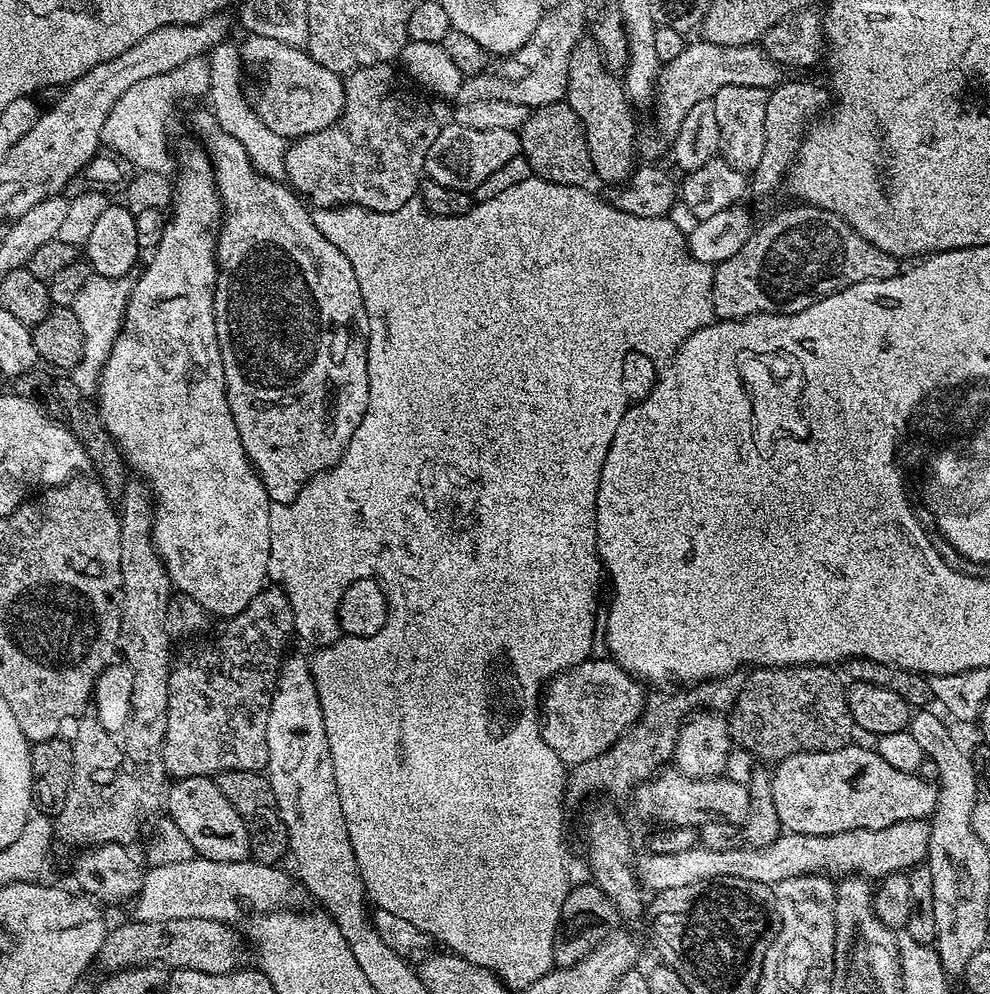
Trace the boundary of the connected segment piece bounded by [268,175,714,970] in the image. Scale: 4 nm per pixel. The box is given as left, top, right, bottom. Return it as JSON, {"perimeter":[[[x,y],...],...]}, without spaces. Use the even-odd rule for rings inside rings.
{"perimeter":[[[533,175],[533,176],[531,176],[531,178],[530,178],[530,179],[528,179],[528,180],[527,180],[527,181],[526,181],[526,182],[518,182],[518,186],[510,186],[510,190],[502,190],[502,194],[498,194],[498,195],[497,195],[497,196],[495,196],[495,197],[494,197],[494,198],[490,198],[490,199],[489,199],[489,200],[481,200],[481,201],[479,201],[479,202],[476,202],[476,203],[473,203],[473,206],[472,206],[472,208],[471,208],[471,210],[470,210],[470,211],[468,211],[468,212],[467,212],[467,213],[466,213],[466,214],[462,214],[462,215],[461,215],[461,216],[432,216],[432,215],[430,215],[430,213],[429,213],[429,212],[428,212],[428,211],[427,211],[427,210],[426,210],[426,209],[425,209],[425,208],[424,208],[424,204],[423,204],[423,203],[422,203],[422,201],[420,201],[420,200],[419,200],[419,198],[417,198],[417,199],[414,199],[414,200],[411,200],[411,201],[410,201],[410,202],[406,202],[406,206],[402,206],[402,207],[401,207],[401,208],[399,208],[399,209],[398,209],[398,210],[394,210],[394,211],[393,211],[393,212],[372,212],[372,211],[370,211],[370,210],[369,210],[369,208],[359,208],[359,206],[357,206],[357,204],[345,204],[345,205],[343,205],[343,206],[341,206],[341,207],[338,207],[338,208],[316,208],[316,209],[315,209],[315,211],[313,211],[313,212],[312,212],[312,220],[313,220],[313,221],[314,221],[314,222],[315,222],[315,223],[316,223],[316,225],[317,225],[317,226],[318,226],[318,230],[322,230],[322,234],[323,234],[323,235],[324,235],[324,237],[325,237],[325,238],[326,238],[326,239],[327,239],[327,240],[329,240],[329,241],[330,241],[330,242],[334,242],[334,246],[338,246],[338,250],[342,250],[342,254],[346,254],[346,258],[350,258],[350,266],[354,266],[354,274],[355,274],[355,275],[356,275],[356,277],[357,277],[357,278],[358,278],[358,282],[359,282],[359,283],[360,283],[360,289],[361,289],[361,290],[362,290],[362,302],[363,302],[363,303],[364,303],[364,305],[365,305],[365,306],[366,306],[366,314],[367,314],[367,315],[368,315],[368,381],[369,381],[369,382],[370,382],[370,398],[369,398],[369,399],[368,399],[368,405],[367,405],[367,406],[366,406],[366,414],[365,414],[365,415],[364,415],[364,417],[363,417],[363,418],[362,418],[362,422],[358,422],[358,430],[354,430],[354,438],[350,438],[350,442],[349,442],[349,443],[348,443],[348,445],[347,445],[347,446],[346,446],[346,450],[345,450],[345,451],[344,451],[344,457],[343,457],[343,458],[341,458],[341,459],[340,459],[340,461],[338,461],[338,463],[337,463],[337,464],[336,464],[336,465],[335,465],[335,466],[334,466],[334,467],[333,467],[333,468],[329,468],[329,469],[328,469],[328,471],[326,471],[326,472],[319,472],[319,474],[318,474],[318,475],[316,475],[316,476],[315,476],[315,478],[313,478],[313,479],[312,479],[312,480],[311,480],[311,482],[310,482],[310,483],[308,483],[308,485],[307,485],[307,486],[306,486],[306,487],[305,487],[305,488],[303,488],[303,490],[301,490],[301,491],[300,491],[300,492],[299,492],[299,493],[298,493],[298,494],[297,494],[297,496],[296,496],[296,497],[294,497],[294,499],[292,499],[292,500],[291,500],[291,502],[290,502],[290,503],[288,503],[288,504],[273,504],[273,505],[272,505],[272,509],[271,509],[271,510],[270,510],[270,558],[269,558],[269,559],[268,559],[268,580],[269,580],[269,581],[271,581],[271,583],[272,583],[272,584],[273,584],[273,585],[276,585],[276,586],[279,586],[279,587],[281,587],[281,588],[283,588],[283,590],[284,590],[284,592],[285,592],[285,594],[287,594],[287,596],[288,596],[288,601],[289,601],[289,602],[290,602],[290,610],[291,610],[291,611],[292,611],[292,626],[293,626],[293,629],[294,629],[294,632],[295,632],[295,635],[296,635],[296,636],[297,636],[297,637],[299,637],[299,636],[301,636],[301,638],[302,638],[302,639],[304,639],[304,640],[305,640],[305,642],[306,642],[306,643],[308,643],[308,644],[317,644],[317,646],[318,646],[318,647],[320,647],[320,648],[324,648],[324,647],[325,647],[325,648],[324,648],[324,649],[322,649],[322,650],[321,650],[321,652],[320,652],[320,653],[318,653],[318,654],[317,654],[317,656],[316,656],[316,657],[315,657],[315,656],[314,656],[314,655],[313,655],[313,656],[312,656],[312,657],[311,657],[311,660],[310,660],[310,667],[311,667],[311,670],[312,670],[312,677],[313,677],[313,678],[314,678],[314,686],[315,686],[315,687],[316,687],[316,689],[317,689],[317,690],[318,690],[318,702],[319,702],[319,703],[320,703],[320,705],[321,705],[321,706],[322,706],[322,718],[323,718],[323,719],[324,719],[324,725],[325,725],[325,726],[326,726],[326,734],[327,734],[327,735],[328,735],[328,741],[329,741],[329,742],[330,742],[330,758],[331,758],[331,759],[332,759],[332,761],[333,761],[333,762],[334,762],[334,778],[335,778],[335,779],[336,779],[336,785],[337,785],[337,786],[338,786],[338,798],[342,798],[342,814],[343,814],[343,815],[344,815],[344,817],[345,817],[345,818],[346,818],[346,830],[347,830],[347,831],[348,831],[348,833],[349,833],[349,834],[350,834],[350,842],[351,842],[351,843],[352,843],[352,845],[353,845],[353,846],[354,846],[354,858],[355,858],[355,859],[356,859],[356,861],[357,861],[357,862],[358,862],[358,870],[359,870],[359,871],[360,871],[360,873],[361,873],[361,874],[362,874],[362,882],[363,882],[363,883],[364,883],[364,890],[365,890],[365,893],[366,893],[366,896],[367,896],[367,899],[368,899],[368,900],[369,900],[369,901],[371,901],[371,903],[372,903],[372,904],[373,904],[373,905],[375,905],[375,907],[378,907],[378,908],[381,908],[381,909],[382,909],[382,910],[390,910],[390,914],[398,914],[398,918],[406,918],[406,922],[410,922],[410,923],[411,923],[411,924],[413,924],[413,925],[414,925],[414,926],[418,926],[418,930],[422,930],[422,931],[423,931],[423,932],[424,932],[424,933],[425,933],[425,934],[427,934],[427,936],[428,936],[428,937],[430,937],[430,938],[431,938],[431,939],[432,939],[432,940],[433,940],[433,941],[436,941],[436,940],[441,940],[441,942],[442,942],[442,943],[444,943],[444,944],[441,944],[441,945],[444,945],[444,946],[445,946],[445,947],[446,947],[446,948],[447,948],[447,949],[450,949],[450,950],[451,950],[451,951],[452,951],[452,952],[453,952],[453,953],[456,953],[456,954],[466,954],[466,958],[467,958],[467,960],[468,960],[468,961],[469,961],[469,962],[471,962],[471,963],[472,963],[472,964],[476,964],[476,965],[477,965],[477,966],[479,966],[479,968],[491,968],[491,969],[493,969],[493,970],[501,970],[501,969],[500,969],[500,968],[540,968],[540,969],[538,969],[538,970],[548,970],[548,969],[551,969],[551,968],[552,968],[552,967],[553,967],[553,965],[555,965],[555,964],[556,964],[556,959],[555,959],[555,958],[554,958],[554,942],[555,942],[555,941],[556,941],[556,933],[557,933],[557,931],[558,931],[558,929],[559,929],[559,928],[560,928],[560,927],[561,927],[561,924],[562,924],[562,917],[561,917],[561,915],[560,915],[560,911],[561,911],[561,910],[562,910],[562,902],[566,902],[566,894],[567,894],[567,893],[568,893],[568,889],[569,889],[569,887],[570,887],[570,881],[568,881],[568,844],[567,844],[567,842],[566,842],[566,841],[564,841],[564,800],[565,800],[565,801],[566,801],[566,766],[565,766],[565,764],[563,764],[563,762],[561,762],[561,761],[560,761],[560,759],[559,759],[559,758],[558,758],[558,754],[554,754],[554,750],[553,750],[553,749],[552,749],[552,747],[550,747],[550,745],[548,745],[548,744],[547,744],[547,743],[546,743],[546,742],[545,742],[545,740],[544,740],[544,738],[543,738],[543,735],[542,735],[542,724],[541,724],[541,721],[540,721],[540,720],[539,720],[539,719],[538,719],[538,701],[539,701],[539,700],[540,700],[540,699],[541,699],[541,696],[542,696],[542,688],[541,688],[541,692],[540,692],[540,683],[542,683],[542,682],[543,682],[543,680],[544,680],[544,683],[545,683],[545,682],[548,682],[548,681],[551,681],[551,679],[552,679],[552,677],[554,677],[554,676],[557,676],[557,675],[558,675],[558,673],[560,673],[560,672],[565,672],[565,670],[566,670],[566,669],[567,669],[567,668],[573,668],[573,667],[574,667],[574,666],[578,666],[578,665],[579,665],[579,664],[580,664],[580,663],[582,663],[582,662],[583,662],[583,661],[584,661],[584,660],[586,660],[586,659],[589,659],[589,657],[591,657],[591,656],[592,656],[592,655],[593,655],[593,652],[592,652],[592,643],[594,643],[594,642],[595,642],[595,640],[598,640],[598,620],[597,620],[597,624],[596,624],[596,599],[598,599],[598,598],[599,598],[599,596],[600,596],[600,576],[601,576],[601,580],[602,580],[602,565],[601,565],[601,563],[600,563],[600,555],[599,555],[599,554],[598,554],[598,550],[597,550],[597,549],[596,549],[596,499],[597,499],[597,498],[598,498],[598,482],[599,482],[599,481],[600,481],[600,475],[601,475],[601,474],[602,474],[602,466],[603,466],[603,465],[604,465],[604,463],[605,463],[605,462],[606,462],[606,454],[607,454],[607,453],[608,453],[608,451],[609,451],[609,450],[610,450],[610,442],[614,442],[614,434],[618,434],[618,426],[619,426],[619,425],[620,425],[620,423],[621,423],[621,422],[622,422],[622,418],[623,418],[623,417],[624,417],[624,412],[625,412],[625,411],[626,411],[626,409],[627,409],[627,408],[629,408],[629,406],[630,406],[630,401],[629,401],[629,399],[628,399],[628,396],[627,396],[627,394],[625,394],[625,393],[624,393],[624,392],[623,392],[623,386],[622,386],[622,362],[623,362],[623,359],[624,359],[624,358],[626,358],[626,354],[627,354],[627,353],[628,353],[628,352],[632,352],[632,351],[638,351],[638,352],[640,352],[640,353],[641,353],[641,354],[642,354],[642,355],[645,355],[645,356],[646,356],[646,357],[648,357],[648,358],[650,358],[650,359],[652,359],[652,360],[655,360],[655,361],[657,361],[657,362],[667,362],[667,361],[669,361],[669,360],[671,360],[671,359],[672,359],[672,355],[673,355],[673,354],[675,354],[675,353],[676,353],[676,351],[677,351],[677,350],[679,350],[679,348],[680,348],[680,347],[681,347],[681,346],[682,346],[682,342],[686,342],[686,338],[690,338],[690,334],[694,334],[694,333],[695,333],[695,332],[697,332],[697,331],[698,331],[698,330],[702,330],[702,326],[706,326],[706,325],[707,325],[707,324],[711,324],[711,323],[712,323],[712,321],[713,321],[713,319],[714,319],[714,309],[713,309],[713,306],[712,306],[712,270],[713,270],[713,265],[712,265],[712,264],[711,264],[711,263],[709,263],[709,264],[703,264],[703,262],[702,262],[702,261],[700,261],[700,260],[691,260],[691,258],[690,258],[690,257],[688,257],[688,252],[687,252],[687,250],[686,250],[686,249],[684,249],[684,236],[683,236],[683,234],[682,234],[682,233],[680,233],[680,228],[679,228],[679,226],[678,226],[678,225],[676,225],[676,224],[675,224],[675,222],[674,222],[674,221],[672,221],[672,218],[669,218],[669,217],[668,217],[668,216],[659,216],[659,217],[658,217],[658,218],[638,218],[638,217],[637,217],[637,216],[635,216],[635,215],[634,215],[634,214],[626,214],[626,213],[625,213],[625,212],[620,212],[620,211],[619,211],[619,210],[618,210],[618,209],[616,209],[616,207],[614,207],[614,205],[612,205],[612,204],[609,204],[609,203],[608,203],[608,201],[607,201],[607,199],[604,199],[604,198],[601,198],[601,197],[600,197],[600,200],[599,200],[599,198],[598,198],[598,197],[596,197],[596,196],[595,196],[595,194],[594,194],[594,193],[592,193],[592,192],[588,192],[588,191],[589,191],[589,189],[588,189],[588,188],[587,188],[587,187],[582,187],[582,188],[575,188],[575,187],[574,187],[574,185],[556,185],[556,184],[555,184],[555,183],[554,183],[554,182],[550,182],[550,181],[546,181],[546,180],[542,180],[542,179],[540,179],[540,177],[539,177],[539,176],[535,176],[535,175]],[[371,579],[374,579],[374,580],[378,580],[378,581],[380,581],[380,585],[381,585],[381,586],[383,586],[383,588],[384,588],[384,593],[386,593],[386,594],[387,594],[387,595],[388,595],[388,602],[389,602],[389,605],[391,605],[391,607],[389,607],[389,609],[388,609],[388,613],[387,613],[387,614],[386,614],[386,622],[385,622],[385,623],[384,623],[384,625],[383,625],[383,626],[382,626],[382,630],[378,630],[378,634],[370,634],[370,635],[369,635],[369,636],[346,636],[346,635],[341,635],[341,631],[340,631],[340,619],[339,619],[339,618],[338,618],[338,606],[339,606],[339,605],[340,605],[340,599],[341,599],[341,598],[342,598],[342,594],[343,594],[343,593],[344,593],[344,591],[345,591],[345,590],[347,590],[347,589],[348,589],[348,587],[349,587],[349,586],[350,586],[350,585],[351,585],[351,584],[353,584],[353,583],[354,583],[354,582],[358,582],[358,581],[359,581],[359,580],[371,580]],[[400,604],[420,604],[420,605],[418,605],[418,606],[417,606],[417,608],[416,608],[416,609],[414,609],[414,610],[413,610],[413,612],[411,612],[411,610],[410,610],[410,609],[408,609],[408,608],[403,608],[403,606],[402,606],[402,605],[400,605]],[[424,604],[433,604],[433,606],[434,606],[434,607],[436,607],[436,608],[440,608],[440,620],[420,620],[420,619],[422,619],[422,618],[423,618],[423,616],[424,616],[424,615],[426,615],[426,614],[427,614],[427,612],[428,612],[428,608],[427,608],[427,606],[426,606],[426,605],[424,605]]]}

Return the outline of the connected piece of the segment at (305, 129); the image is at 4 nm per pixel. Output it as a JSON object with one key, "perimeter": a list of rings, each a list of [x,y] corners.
{"perimeter":[[[249,35],[245,44],[239,45],[240,62],[243,68],[243,92],[248,98],[252,111],[274,130],[274,134],[285,138],[295,138],[314,134],[318,130],[326,130],[333,124],[344,109],[344,80],[341,73],[326,70],[314,58],[309,56],[303,47],[295,48],[286,42],[278,42],[278,38],[262,38]]]}

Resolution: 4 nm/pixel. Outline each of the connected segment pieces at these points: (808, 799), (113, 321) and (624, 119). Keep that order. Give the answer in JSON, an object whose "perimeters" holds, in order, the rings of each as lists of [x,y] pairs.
{"perimeters":[[[[853,742],[847,744],[845,748],[838,750],[830,750],[829,752],[803,752],[802,754],[794,754],[790,758],[779,761],[775,765],[774,771],[771,773],[772,778],[772,801],[774,802],[774,810],[778,812],[781,829],[789,832],[797,832],[798,834],[814,834],[815,836],[825,836],[826,834],[836,834],[845,832],[846,830],[858,830],[865,828],[866,830],[882,830],[886,826],[894,826],[898,822],[906,822],[907,820],[924,820],[931,817],[936,810],[938,802],[939,787],[935,783],[932,784],[928,780],[923,780],[922,775],[915,772],[907,772],[906,770],[896,770],[890,763],[882,758],[875,747],[859,748],[859,743]]],[[[93,274],[82,286],[78,298],[74,298],[72,309],[78,314],[78,322],[82,326],[82,359],[71,369],[70,379],[82,394],[95,397],[100,386],[100,371],[106,366],[106,358],[118,338],[120,328],[124,324],[124,315],[128,299],[132,293],[133,281],[128,276],[106,278]]],[[[595,38],[579,40],[570,52],[566,101],[584,127],[595,179],[605,180],[608,186],[623,184],[638,164],[636,120],[632,117],[633,105],[624,91],[621,77],[610,71]]]]}

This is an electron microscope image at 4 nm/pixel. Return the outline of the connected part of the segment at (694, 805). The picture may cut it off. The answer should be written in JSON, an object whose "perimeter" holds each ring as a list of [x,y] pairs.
{"perimeter":[[[675,766],[665,767],[645,784],[638,784],[634,789],[636,812],[653,820],[656,826],[690,827],[699,829],[711,820],[725,820],[727,823],[743,825],[748,819],[750,794],[747,784],[739,784],[727,778],[699,780],[686,778]]]}

